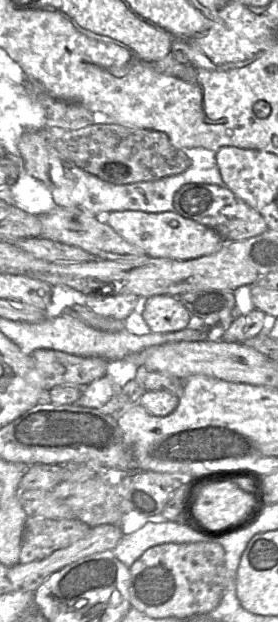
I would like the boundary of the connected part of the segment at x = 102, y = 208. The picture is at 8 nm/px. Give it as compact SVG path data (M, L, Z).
M27 131L21 136L18 143L18 151L19 156L24 161L24 171L31 177L41 181L50 190L53 200L58 207L78 207L92 215L97 215L96 218L100 222L103 222L103 219L101 219L103 215L117 211L142 211L147 213L173 211L173 197L175 193L186 184L224 185L217 166L210 169L199 169L190 166L180 174L164 177L156 181L138 182L127 185L110 184L80 169L72 162L59 157L59 155L47 145L45 140L36 131Z

